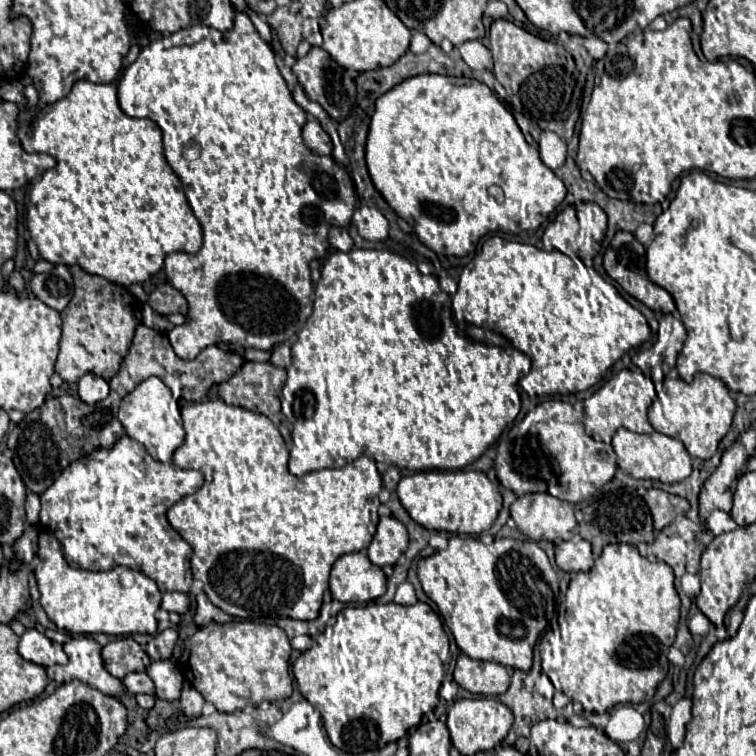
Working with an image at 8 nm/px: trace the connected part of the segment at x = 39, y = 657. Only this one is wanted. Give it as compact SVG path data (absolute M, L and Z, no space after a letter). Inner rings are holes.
M35 628L25 630L25 634L19 638L19 654L25 660L35 662L35 664L45 666L45 668L68 662L68 656L62 645L52 642L45 634L37 632Z

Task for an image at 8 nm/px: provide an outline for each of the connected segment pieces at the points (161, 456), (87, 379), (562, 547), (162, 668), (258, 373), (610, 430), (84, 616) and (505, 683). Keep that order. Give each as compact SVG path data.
M151 376L143 380L133 392L129 392L119 408L119 422L123 424L129 438L141 442L147 452L159 460L159 462L171 462L173 452L183 444L185 430L179 406L171 406L171 390L159 380L157 376Z
M85 374L81 380L79 380L79 398L85 402L85 404L95 404L103 398L107 398L109 394L109 384L95 376L95 374Z
M567 540L555 546L557 566L565 572L587 572L593 566L591 544L587 540Z
M173 658L151 662L151 666L147 668L147 674L155 682L157 698L169 700L169 702L179 700L181 690L183 690L183 676L177 670L177 664Z
M243 362L243 366L235 372L235 376L231 376L227 382L219 384L219 398L227 404L265 414L281 430L285 442L291 442L289 422L283 416L281 404L279 404L279 396L281 396L281 388L285 384L285 378L287 378L287 372L283 368L275 368L271 362Z
M624 369L607 380L591 398L585 400L585 430L591 438L601 440L601 442L611 442L613 434L617 428L627 428L631 432L639 434L651 434L653 428L649 426L647 420L647 410L656 399L655 386L650 377L646 376L639 369L631 371Z
M41 532L39 550L35 556L35 578L41 594L41 606L47 612L49 620L71 634L109 634L109 636L127 636L127 634L155 634L157 620L155 612L161 604L161 592L157 584L135 570L135 584L125 588L119 582L123 568L117 566L109 572L87 572L71 568L55 536Z
M465 654L457 658L453 678L461 688L473 694L487 694L487 696L499 696L507 692L511 680L509 670L505 666L497 662L471 660Z

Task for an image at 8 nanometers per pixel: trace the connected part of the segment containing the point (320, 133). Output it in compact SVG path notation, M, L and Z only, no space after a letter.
M307 122L307 124L305 124L305 128L303 128L303 140L305 140L307 148L309 148L313 154L329 156L329 154L333 152L331 138L329 138L329 134L321 128L319 122Z

